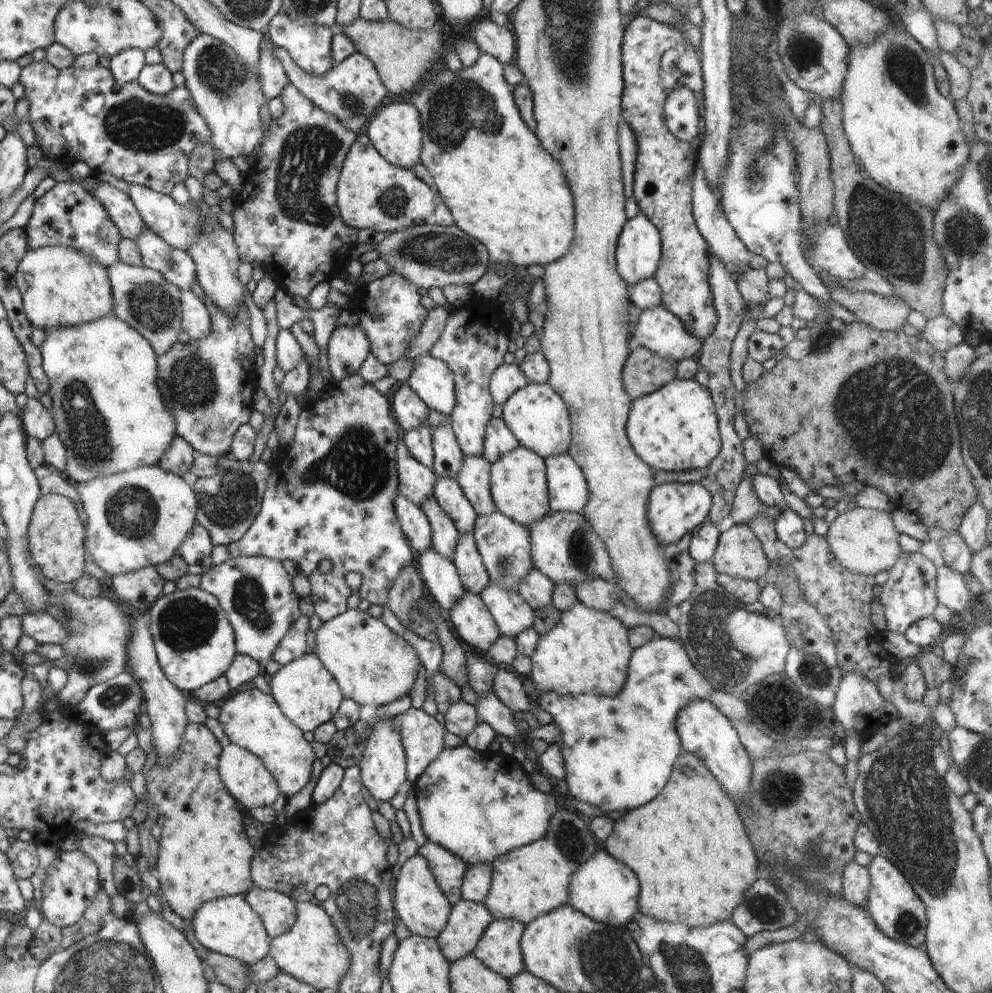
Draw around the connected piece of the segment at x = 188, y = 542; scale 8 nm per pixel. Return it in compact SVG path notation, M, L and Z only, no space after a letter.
M197 522L178 548L177 553L186 561L188 573L201 575L212 568L213 550L214 544L212 544L208 530Z

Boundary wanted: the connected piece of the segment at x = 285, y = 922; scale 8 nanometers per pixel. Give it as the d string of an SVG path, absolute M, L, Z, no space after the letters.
M252 886L245 894L245 899L262 920L270 939L282 936L292 928L292 924L296 924L296 904L277 890L262 890Z

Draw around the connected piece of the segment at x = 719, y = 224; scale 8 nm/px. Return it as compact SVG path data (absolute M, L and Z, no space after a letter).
M697 165L696 170L694 170L694 176L692 176L692 206L696 226L700 234L708 243L709 250L724 262L726 270L730 274L735 275L743 274L747 270L750 270L750 258L752 258L753 254L746 248L740 238L738 238L732 225L728 222L720 204L720 199L714 194L712 188L710 188L710 184L706 180L706 174L704 174L704 168L700 165Z

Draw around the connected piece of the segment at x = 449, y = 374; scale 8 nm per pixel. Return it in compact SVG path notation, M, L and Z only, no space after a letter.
M431 354L416 357L414 370L407 383L429 410L451 415L456 406L454 374L448 365Z

